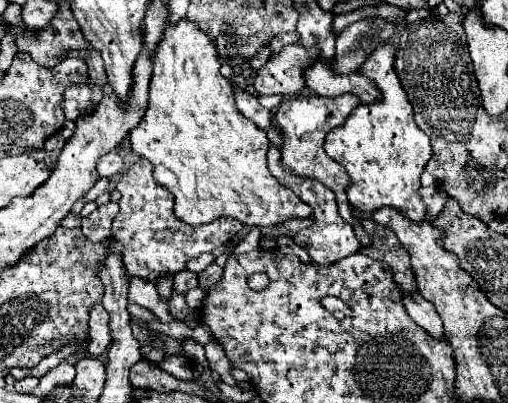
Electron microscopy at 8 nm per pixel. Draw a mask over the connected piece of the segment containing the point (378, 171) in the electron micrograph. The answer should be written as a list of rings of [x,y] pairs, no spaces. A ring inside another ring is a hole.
[[[381,46],[365,66],[361,66],[359,74],[377,82],[381,90],[381,100],[373,104],[361,104],[357,110],[349,114],[349,118],[331,130],[325,138],[325,152],[345,166],[351,188],[349,202],[363,214],[371,214],[383,206],[399,210],[403,216],[421,224],[427,214],[427,206],[419,196],[421,174],[433,156],[429,136],[421,132],[413,120],[413,106],[407,100],[405,90],[401,90],[401,82],[393,70],[393,50],[395,46]]]

